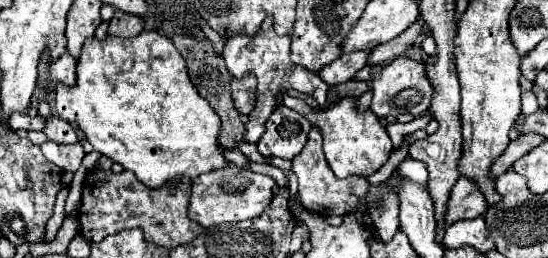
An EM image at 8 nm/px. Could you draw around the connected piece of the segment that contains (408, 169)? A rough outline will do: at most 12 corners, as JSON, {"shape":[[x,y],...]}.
{"shape":[[413,158],[401,162],[397,172],[403,178],[425,186],[425,164]]}

